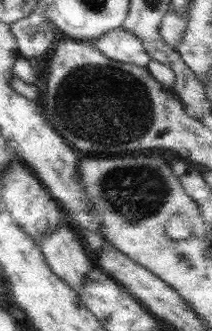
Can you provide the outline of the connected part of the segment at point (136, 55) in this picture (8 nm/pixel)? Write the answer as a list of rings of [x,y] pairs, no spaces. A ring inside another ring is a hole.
[[[121,27],[103,34],[93,42],[92,46],[107,58],[118,60],[125,64],[136,64],[145,67],[152,59],[147,54],[141,39],[127,33]]]

